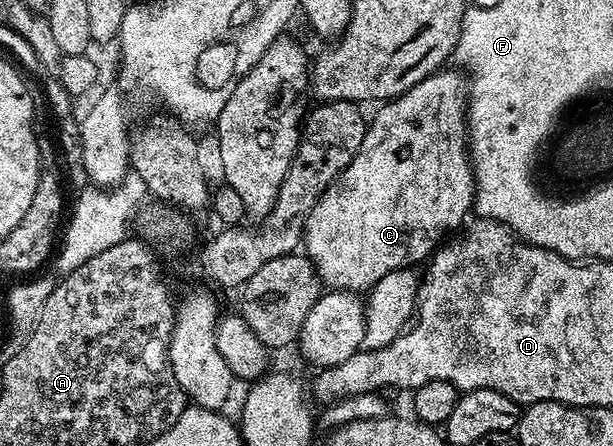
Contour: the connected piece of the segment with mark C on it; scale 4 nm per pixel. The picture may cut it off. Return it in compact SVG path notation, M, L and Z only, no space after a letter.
M446 70L435 71L433 75L428 76L424 81L420 81L412 89L408 89L402 95L397 95L395 99L383 102L375 110L379 111L375 113L374 119L372 115L369 120L364 133L364 141L360 141L360 149L356 153L356 157L352 157L350 164L335 177L332 185L328 185L328 189L318 198L316 205L308 213L306 228L302 230L304 254L314 264L314 271L317 272L323 288L332 291L369 292L370 288L376 285L376 281L380 281L380 277L388 277L388 273L393 271L417 268L417 263L419 265L425 264L430 256L438 250L443 240L451 233L457 232L467 222L474 205L474 168L468 150L468 124L466 121L468 83L461 70Z

